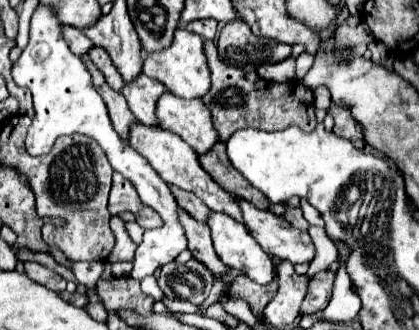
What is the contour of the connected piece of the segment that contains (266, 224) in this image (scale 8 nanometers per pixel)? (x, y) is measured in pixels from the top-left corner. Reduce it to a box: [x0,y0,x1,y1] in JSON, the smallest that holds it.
[233,196,315,264]

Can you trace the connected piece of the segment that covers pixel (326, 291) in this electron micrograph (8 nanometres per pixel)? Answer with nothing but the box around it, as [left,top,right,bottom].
[301,278,335,314]

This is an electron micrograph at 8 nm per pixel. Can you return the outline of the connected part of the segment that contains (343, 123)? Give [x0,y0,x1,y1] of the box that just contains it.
[327,104,377,154]

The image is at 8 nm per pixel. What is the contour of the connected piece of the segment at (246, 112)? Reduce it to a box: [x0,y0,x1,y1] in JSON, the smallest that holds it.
[201,40,315,140]

